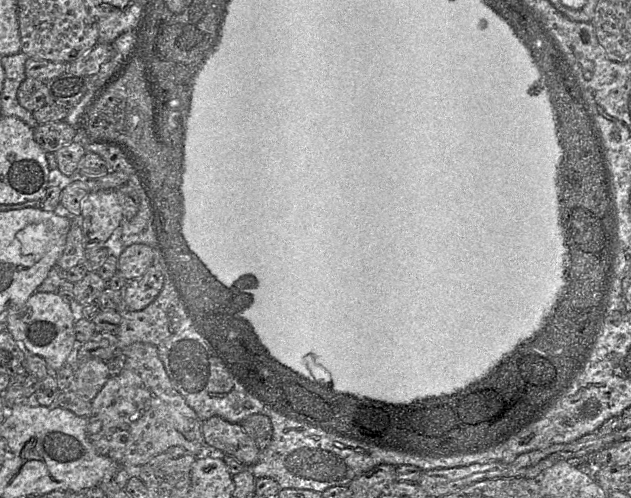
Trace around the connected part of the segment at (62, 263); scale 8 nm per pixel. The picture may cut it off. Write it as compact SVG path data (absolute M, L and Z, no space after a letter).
M61 205L53 212L60 217L68 217L71 222L65 249L57 262L57 267L60 270L67 271L77 265L82 265L86 253L83 236L83 218L81 215L70 216Z

